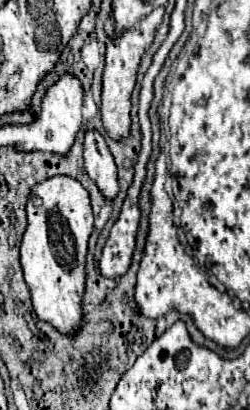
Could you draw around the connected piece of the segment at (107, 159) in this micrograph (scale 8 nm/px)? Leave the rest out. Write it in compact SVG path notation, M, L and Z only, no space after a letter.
M87 131L83 143L83 157L85 157L85 171L97 183L101 193L107 199L113 199L119 191L117 185L117 169L113 155L99 131Z

